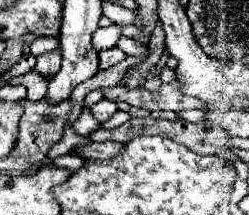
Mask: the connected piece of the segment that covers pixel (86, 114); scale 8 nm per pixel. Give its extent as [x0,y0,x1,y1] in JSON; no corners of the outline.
[73,108,101,136]

